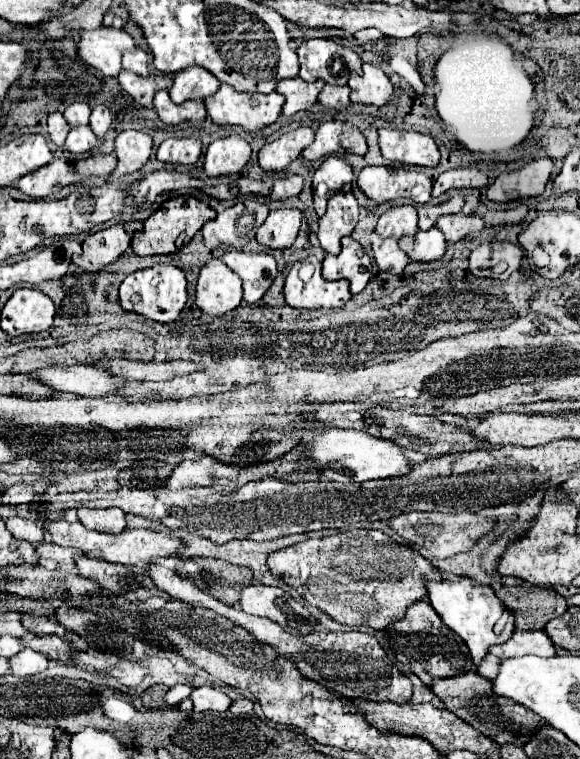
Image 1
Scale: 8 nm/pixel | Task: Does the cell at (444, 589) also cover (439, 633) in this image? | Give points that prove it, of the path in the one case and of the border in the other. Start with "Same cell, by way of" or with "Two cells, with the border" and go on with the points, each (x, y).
Two cells, with the border (427, 598), (428, 603), (431, 604), (433, 610), (440, 616), (440, 619), (452, 631), (455, 631), (455, 634), (459, 635), (465, 644)

